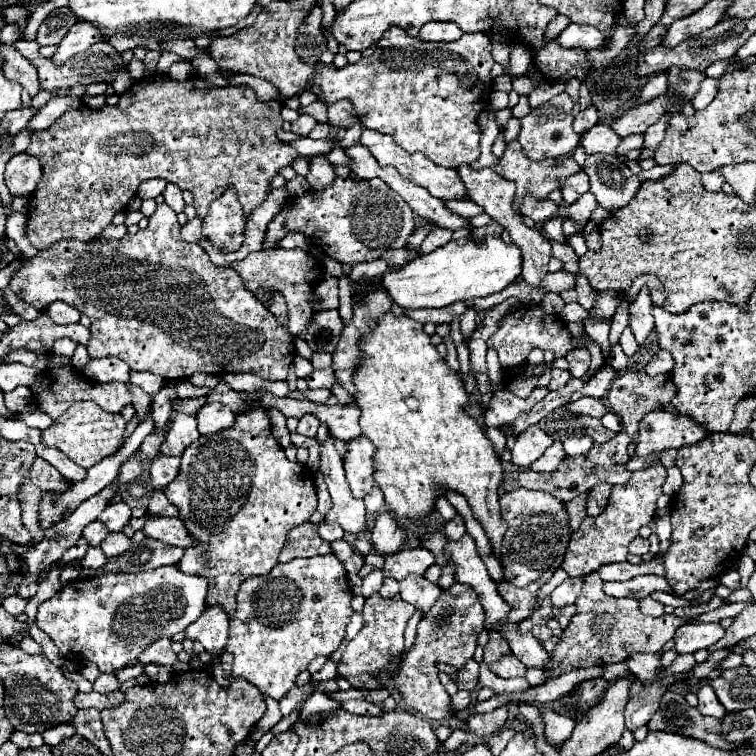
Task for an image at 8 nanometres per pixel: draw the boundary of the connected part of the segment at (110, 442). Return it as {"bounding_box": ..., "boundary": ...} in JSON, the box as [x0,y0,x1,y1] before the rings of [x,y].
{"bounding_box":[42,401,126,469],"boundary":[[[76,401],[60,419],[42,431],[42,443],[46,447],[60,449],[76,465],[88,469],[106,455],[116,453],[116,449],[124,443],[124,431],[126,419],[120,413],[106,413],[94,401]]]}

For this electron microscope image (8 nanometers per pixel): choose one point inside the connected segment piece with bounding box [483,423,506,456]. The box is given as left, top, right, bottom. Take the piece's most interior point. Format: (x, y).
(498, 439)

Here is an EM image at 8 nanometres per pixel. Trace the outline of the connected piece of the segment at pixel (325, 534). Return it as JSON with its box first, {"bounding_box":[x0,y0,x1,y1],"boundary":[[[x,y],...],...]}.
{"bounding_box":[318,523,344,541],"boundary":[[[320,523],[318,525],[318,533],[324,541],[338,541],[338,539],[344,539],[344,529],[340,529],[340,525],[332,525],[332,523]]]}

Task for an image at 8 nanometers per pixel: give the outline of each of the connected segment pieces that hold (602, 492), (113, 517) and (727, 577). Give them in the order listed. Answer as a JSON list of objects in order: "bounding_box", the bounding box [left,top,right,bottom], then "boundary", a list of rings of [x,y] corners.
[{"bounding_box":[586,483,612,517],"boundary":[[[598,483],[598,485],[590,491],[590,495],[588,495],[588,505],[586,505],[586,511],[588,511],[590,517],[596,517],[596,515],[600,515],[600,513],[606,509],[610,491],[612,491],[612,485],[608,485],[608,483]]]},{"bounding_box":[100,503,130,531],"boundary":[[[112,503],[100,513],[100,521],[110,529],[110,531],[122,531],[122,527],[130,519],[130,507],[126,503]]]},{"bounding_box":[720,569,740,589],"boundary":[[[738,569],[726,571],[726,573],[720,577],[720,583],[726,585],[726,587],[730,587],[730,589],[738,589],[738,587],[740,587],[740,573],[738,573]]]}]

